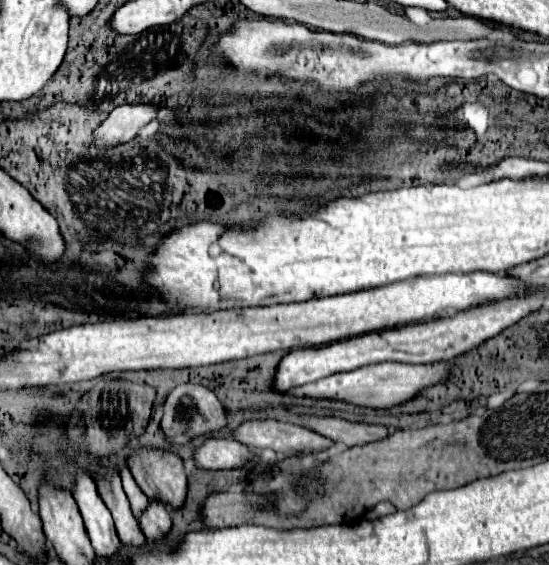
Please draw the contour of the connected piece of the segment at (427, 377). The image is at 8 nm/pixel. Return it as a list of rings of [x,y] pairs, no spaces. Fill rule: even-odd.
[[[378,363],[346,373],[334,373],[330,377],[324,377],[320,381],[314,381],[310,385],[302,385],[296,389],[290,389],[294,395],[310,395],[310,397],[334,397],[334,399],[346,399],[356,405],[368,405],[368,407],[392,407],[398,403],[404,403],[412,399],[420,389],[440,383],[448,377],[448,365],[446,363],[432,363],[432,365],[396,365],[396,363]]]

